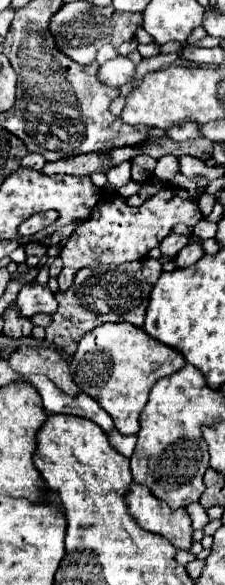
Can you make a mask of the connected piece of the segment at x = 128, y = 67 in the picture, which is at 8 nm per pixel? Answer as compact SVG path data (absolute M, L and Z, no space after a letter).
M117 56L99 68L99 80L113 88L121 88L123 84L133 82L133 78L135 78L135 64L127 56Z

